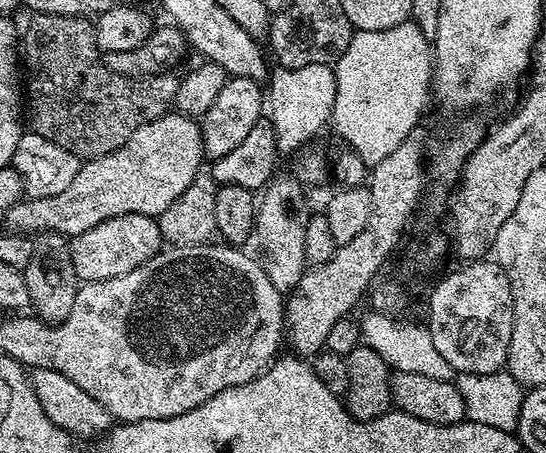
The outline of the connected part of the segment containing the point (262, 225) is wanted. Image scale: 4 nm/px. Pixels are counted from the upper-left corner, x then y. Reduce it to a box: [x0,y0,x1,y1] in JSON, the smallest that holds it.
[255,173,313,293]

